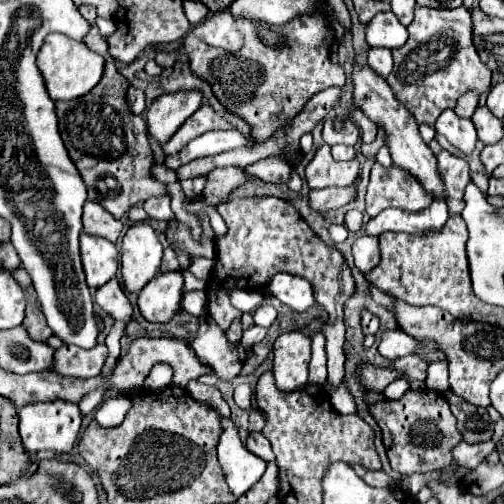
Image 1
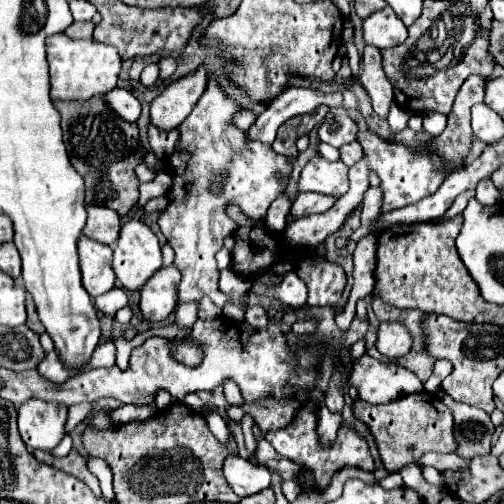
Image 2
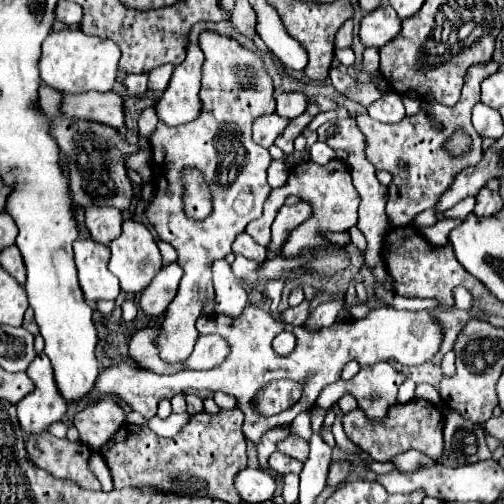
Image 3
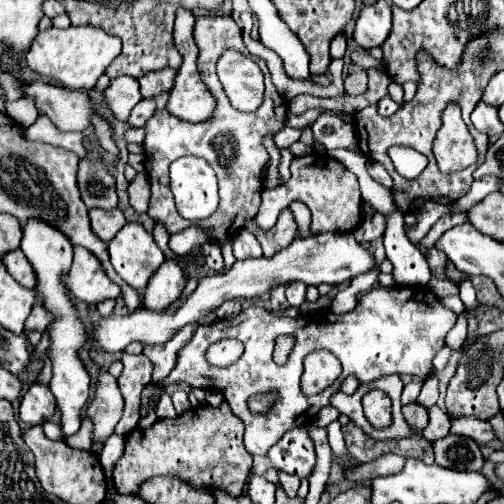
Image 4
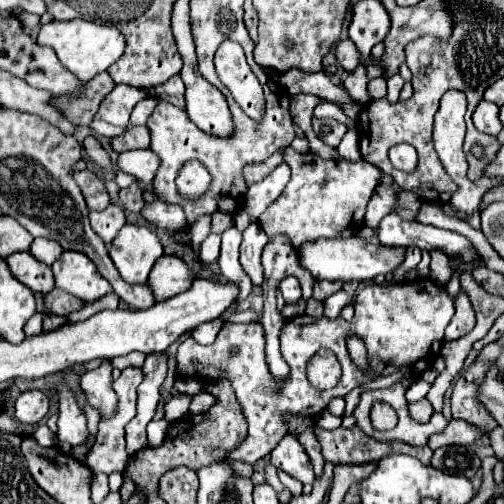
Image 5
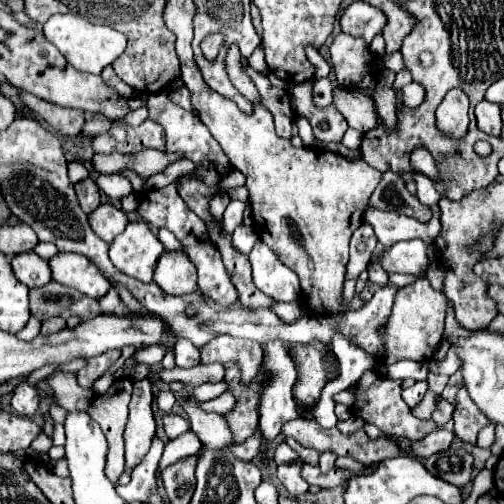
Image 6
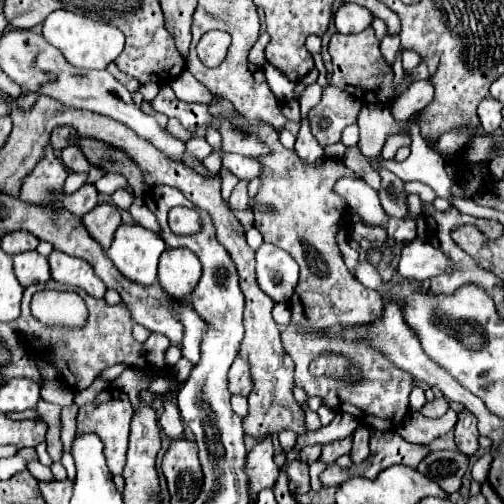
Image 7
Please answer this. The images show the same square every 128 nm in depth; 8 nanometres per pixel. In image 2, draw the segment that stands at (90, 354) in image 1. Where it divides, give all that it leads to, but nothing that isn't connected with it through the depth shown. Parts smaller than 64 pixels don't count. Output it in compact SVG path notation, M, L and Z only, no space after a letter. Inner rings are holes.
M102 342L96 346L92 358L84 362L80 368L76 368L77 373L84 373L86 370L100 368L100 366L114 366L116 364L116 346L114 342ZM54 350L48 352L46 358L38 364L38 372L55 384L64 383L73 374L70 368L64 366L64 362L60 360L60 356Z

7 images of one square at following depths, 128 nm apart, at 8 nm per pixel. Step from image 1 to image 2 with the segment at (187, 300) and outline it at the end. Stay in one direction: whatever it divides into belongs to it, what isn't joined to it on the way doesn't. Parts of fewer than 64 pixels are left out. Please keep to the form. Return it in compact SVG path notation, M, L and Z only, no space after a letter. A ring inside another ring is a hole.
M184 303L177 306L175 321L186 328L192 328L198 319L199 303Z

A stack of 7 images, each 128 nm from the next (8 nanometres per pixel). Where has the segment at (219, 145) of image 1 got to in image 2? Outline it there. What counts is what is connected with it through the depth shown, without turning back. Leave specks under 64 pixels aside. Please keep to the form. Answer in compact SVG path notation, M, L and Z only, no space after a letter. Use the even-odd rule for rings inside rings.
M288 88L270 102L270 106L256 118L256 122L244 132L248 140L258 140L264 144L272 144L276 138L276 130L292 116L310 114L320 104L330 108L342 108L342 94L324 94L312 88Z

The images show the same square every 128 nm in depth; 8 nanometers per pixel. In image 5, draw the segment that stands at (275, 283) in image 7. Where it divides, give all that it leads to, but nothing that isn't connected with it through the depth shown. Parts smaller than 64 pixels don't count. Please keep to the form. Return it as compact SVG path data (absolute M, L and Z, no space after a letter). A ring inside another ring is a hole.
M252 224L244 230L242 246L240 246L239 261L244 272L250 276L252 284L261 286L264 282L264 273L261 265L262 248L266 244L266 236L258 224ZM288 276L278 284L278 290L282 292L286 304L296 304L302 298L302 290L300 290L300 282L296 276Z

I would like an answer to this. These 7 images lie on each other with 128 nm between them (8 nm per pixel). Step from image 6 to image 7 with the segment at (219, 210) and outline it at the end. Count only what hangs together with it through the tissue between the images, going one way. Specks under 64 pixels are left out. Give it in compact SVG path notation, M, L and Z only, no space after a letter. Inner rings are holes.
M222 170L220 174L224 178L224 182L222 182L222 198L228 200L230 194L232 194L232 190L234 190L234 186L238 184L238 178L234 178L234 174L230 174L228 170Z

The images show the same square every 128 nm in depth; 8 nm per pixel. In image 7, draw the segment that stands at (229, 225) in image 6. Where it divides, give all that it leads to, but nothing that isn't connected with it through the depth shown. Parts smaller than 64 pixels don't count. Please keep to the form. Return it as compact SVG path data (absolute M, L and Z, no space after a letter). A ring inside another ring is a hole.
M240 180L238 186L234 188L228 204L232 210L246 210L246 200L248 200L248 194L246 194L246 180Z

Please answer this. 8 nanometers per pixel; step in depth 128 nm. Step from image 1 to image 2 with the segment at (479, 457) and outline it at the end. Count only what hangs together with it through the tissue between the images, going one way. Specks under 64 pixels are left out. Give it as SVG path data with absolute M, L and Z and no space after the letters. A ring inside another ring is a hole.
M456 452L452 454L424 454L420 460L420 466L434 466L438 470L462 470L468 468L470 460L458 456Z

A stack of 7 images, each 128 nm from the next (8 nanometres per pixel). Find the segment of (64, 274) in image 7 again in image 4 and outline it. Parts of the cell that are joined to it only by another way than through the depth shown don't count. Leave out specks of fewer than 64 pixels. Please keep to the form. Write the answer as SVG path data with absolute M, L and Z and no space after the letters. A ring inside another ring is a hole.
M74 246L74 262L66 282L72 296L86 304L120 296L120 286L106 276L102 262L82 246Z

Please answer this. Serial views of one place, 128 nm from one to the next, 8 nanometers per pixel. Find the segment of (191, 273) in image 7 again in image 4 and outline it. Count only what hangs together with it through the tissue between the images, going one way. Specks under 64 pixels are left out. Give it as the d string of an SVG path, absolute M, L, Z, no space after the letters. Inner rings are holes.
M166 260L158 270L156 276L148 282L144 296L142 296L142 306L152 310L152 312L162 312L172 304L180 294L186 284L184 272L178 266L176 260Z

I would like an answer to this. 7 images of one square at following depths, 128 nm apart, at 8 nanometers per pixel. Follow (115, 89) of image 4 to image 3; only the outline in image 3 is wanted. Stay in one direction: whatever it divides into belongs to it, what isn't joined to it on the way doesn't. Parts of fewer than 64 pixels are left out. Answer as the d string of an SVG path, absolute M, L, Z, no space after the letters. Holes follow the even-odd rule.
M128 74L124 78L124 86L132 96L144 96L148 92L148 76L146 74Z

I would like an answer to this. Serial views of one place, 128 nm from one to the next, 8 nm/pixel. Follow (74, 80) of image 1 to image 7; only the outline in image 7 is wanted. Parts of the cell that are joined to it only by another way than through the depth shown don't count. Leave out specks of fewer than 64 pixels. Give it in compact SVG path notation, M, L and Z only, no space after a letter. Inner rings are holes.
M68 10L52 12L44 22L42 34L52 46L56 46L66 56L66 60L72 66L78 66L78 68L102 70L110 62L114 62L118 58L118 54L122 52L122 48L124 48L124 34L118 28L114 28L110 24L94 22L90 18L78 16L78 14L68 12Z

